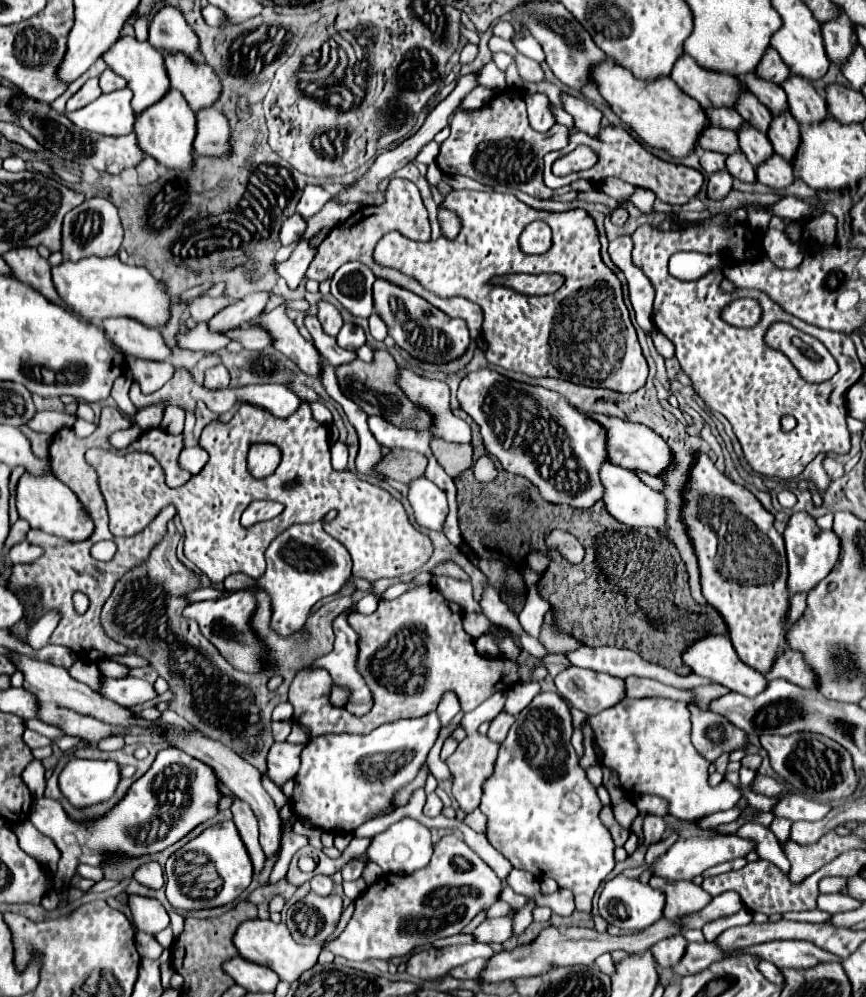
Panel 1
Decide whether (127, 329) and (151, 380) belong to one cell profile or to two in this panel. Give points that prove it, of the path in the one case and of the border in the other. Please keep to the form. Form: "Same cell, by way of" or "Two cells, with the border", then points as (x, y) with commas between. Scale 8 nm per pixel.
Two cells, with the border (126, 357), (146, 361), (169, 361)

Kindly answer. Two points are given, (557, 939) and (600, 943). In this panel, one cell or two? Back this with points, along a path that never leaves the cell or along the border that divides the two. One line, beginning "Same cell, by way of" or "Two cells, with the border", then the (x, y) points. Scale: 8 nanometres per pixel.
Same cell, by way of (579, 946)

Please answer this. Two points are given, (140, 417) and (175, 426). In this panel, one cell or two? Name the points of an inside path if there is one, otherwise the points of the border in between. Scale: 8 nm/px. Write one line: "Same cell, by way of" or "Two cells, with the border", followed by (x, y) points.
Two cells, with the border (159, 427), (164, 416), (165, 406)

